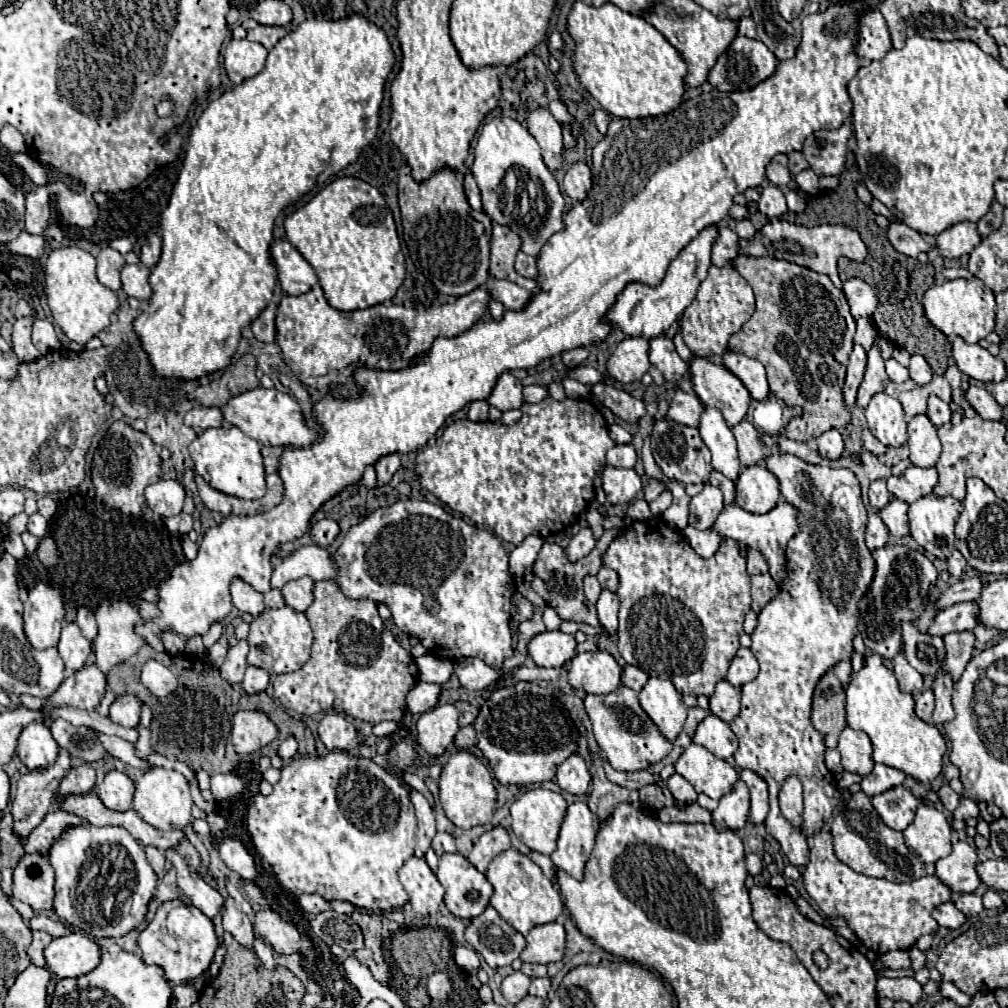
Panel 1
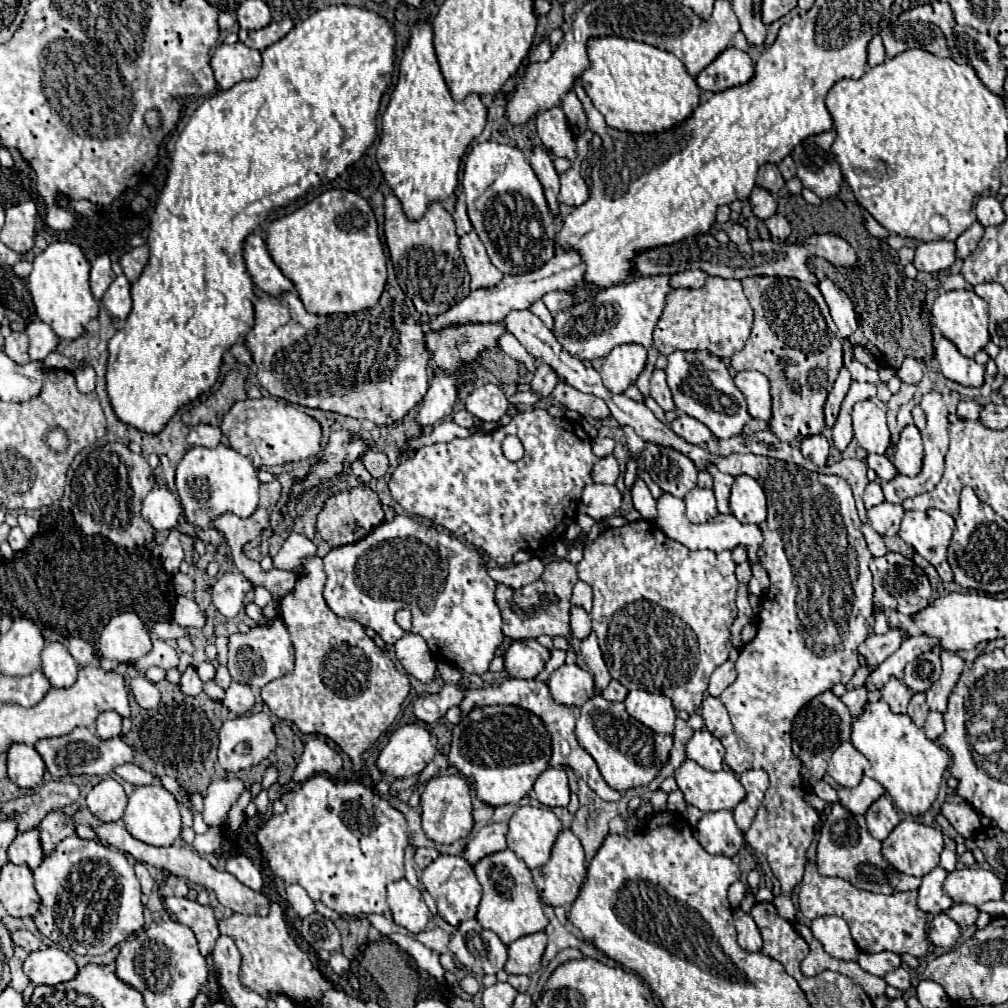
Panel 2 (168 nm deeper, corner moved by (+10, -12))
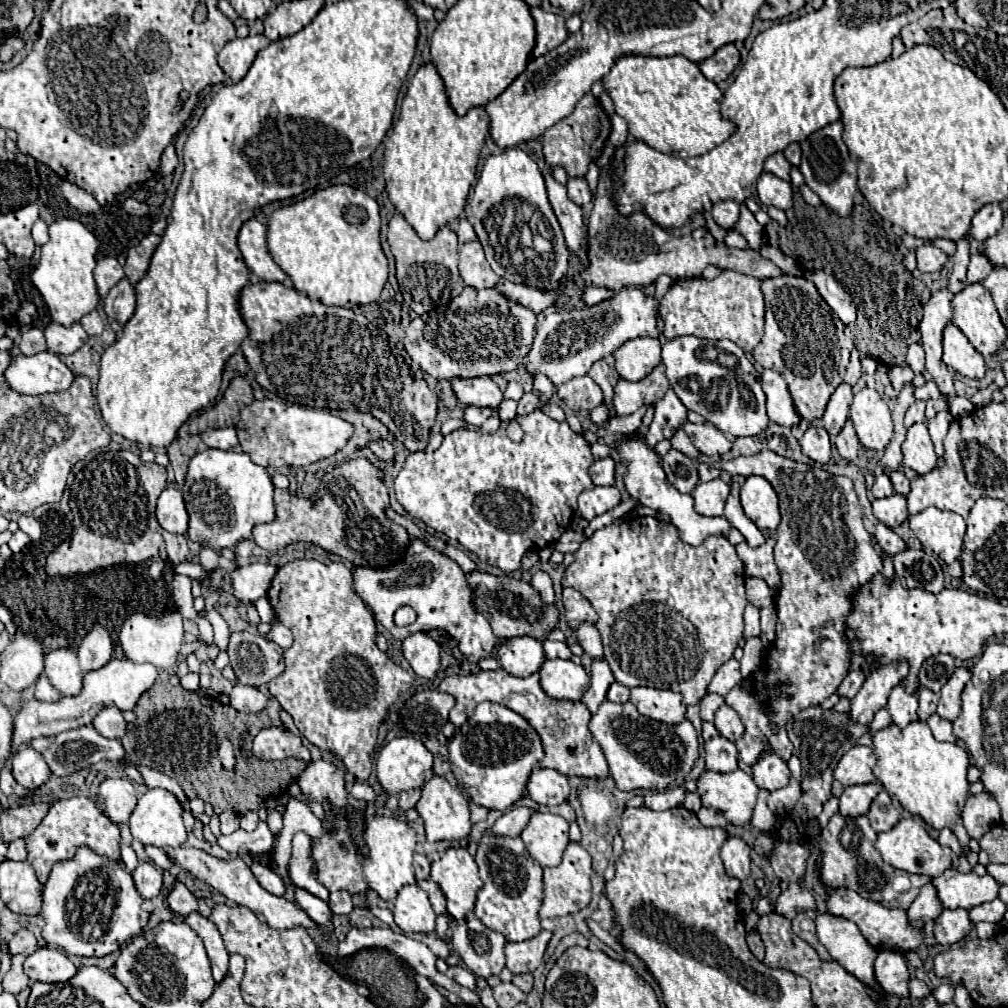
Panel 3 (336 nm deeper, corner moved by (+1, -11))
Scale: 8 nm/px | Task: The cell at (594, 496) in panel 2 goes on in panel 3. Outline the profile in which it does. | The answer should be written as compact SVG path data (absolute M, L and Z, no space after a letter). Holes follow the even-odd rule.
M593 487L591 491L583 491L577 499L576 515L591 521L601 513L619 505L621 493L615 487Z

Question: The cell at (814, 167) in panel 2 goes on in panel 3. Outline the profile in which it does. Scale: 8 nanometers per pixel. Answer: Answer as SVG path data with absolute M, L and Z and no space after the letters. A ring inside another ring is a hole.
M841 121L829 123L823 129L811 133L801 143L803 155L801 155L799 169L809 189L819 195L823 205L827 205L829 211L833 211L837 217L847 217L853 211L853 197L857 193L857 171L849 159L849 151L841 139L841 133L843 133Z

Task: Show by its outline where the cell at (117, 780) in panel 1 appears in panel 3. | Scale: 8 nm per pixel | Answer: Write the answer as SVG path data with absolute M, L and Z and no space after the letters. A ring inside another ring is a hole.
M105 779L97 791L97 803L113 823L129 823L137 793L129 779Z

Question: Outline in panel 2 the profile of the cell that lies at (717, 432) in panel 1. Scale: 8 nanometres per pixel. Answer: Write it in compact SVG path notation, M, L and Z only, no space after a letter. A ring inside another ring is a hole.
M706 464L706 472L714 478L714 494L716 494L716 500L718 500L718 512L728 514L730 512L728 498L730 498L730 486L734 482L734 476L720 472L716 464Z

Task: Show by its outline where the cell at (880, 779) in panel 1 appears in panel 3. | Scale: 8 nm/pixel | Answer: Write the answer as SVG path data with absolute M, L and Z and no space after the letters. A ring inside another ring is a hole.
M867 783L867 785L851 785L843 791L839 797L839 813L847 817L859 817L869 811L871 801L881 791L879 783Z

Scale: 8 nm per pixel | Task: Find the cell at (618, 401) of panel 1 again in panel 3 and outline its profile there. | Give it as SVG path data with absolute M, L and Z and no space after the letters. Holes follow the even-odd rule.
M583 375L559 385L557 397L569 411L589 411L603 401L603 391L589 375Z

